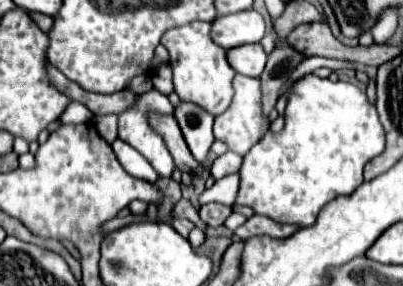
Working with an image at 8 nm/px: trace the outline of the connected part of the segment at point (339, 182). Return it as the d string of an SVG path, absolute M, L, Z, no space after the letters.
M313 73L301 77L291 87L285 107L285 127L279 135L265 135L257 145L251 147L249 155L243 157L241 165L241 187L237 195L239 205L247 205L255 215L269 217L277 223L309 227L315 223L317 213L325 203L339 195L351 195L363 183L363 167L385 149L385 131L379 123L379 115L369 105L363 89L345 83L321 79Z

